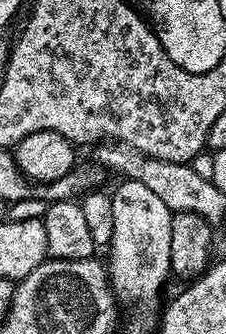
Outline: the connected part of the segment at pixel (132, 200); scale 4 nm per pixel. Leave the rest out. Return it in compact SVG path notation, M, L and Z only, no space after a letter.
M128 180L120 183L118 190L112 191L113 207L115 208L115 236L111 236L111 244L107 248L107 269L109 282L113 285L113 293L118 303L130 302L133 306L142 306L145 310L158 309L156 298L160 296L165 281L171 278L171 220L174 213L151 192L151 188L138 182Z

